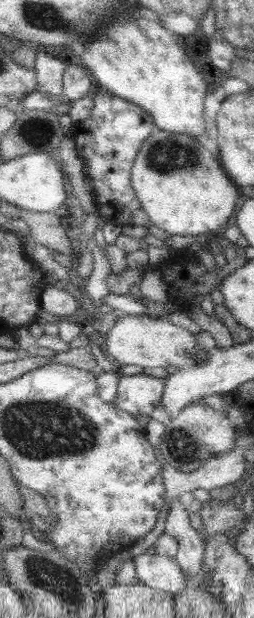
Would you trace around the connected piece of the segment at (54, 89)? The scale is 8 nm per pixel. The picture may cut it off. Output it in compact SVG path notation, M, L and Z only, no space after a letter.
M38 47L35 69L39 84L34 90L41 93L45 90L45 92L57 97L58 100L63 99L65 89L63 80L67 66L67 61L52 57Z

